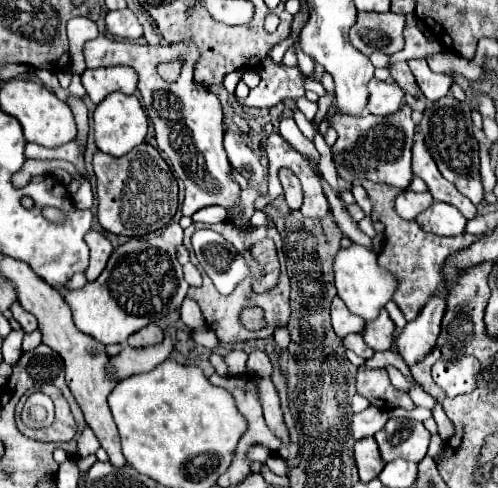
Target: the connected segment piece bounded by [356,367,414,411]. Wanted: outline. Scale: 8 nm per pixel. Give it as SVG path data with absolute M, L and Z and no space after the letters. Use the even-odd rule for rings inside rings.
M360 367L356 375L356 390L382 411L390 411L396 407L404 407L404 409L414 407L412 399L390 383L388 373L384 369Z

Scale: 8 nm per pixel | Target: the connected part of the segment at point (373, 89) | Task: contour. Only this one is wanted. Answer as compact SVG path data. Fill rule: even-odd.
M370 79L366 109L372 115L390 115L398 111L402 103L404 103L404 93L396 83Z

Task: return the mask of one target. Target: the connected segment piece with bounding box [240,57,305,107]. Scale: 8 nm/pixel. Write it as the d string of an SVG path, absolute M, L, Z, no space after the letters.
M270 57L264 59L259 66L260 83L250 89L246 99L240 99L242 105L250 107L274 107L284 99L300 99L305 89L299 68L274 64Z

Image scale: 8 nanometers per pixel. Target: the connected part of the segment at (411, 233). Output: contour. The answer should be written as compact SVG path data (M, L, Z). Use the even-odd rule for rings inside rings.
M366 181L362 187L368 191L368 197L372 201L372 219L378 219L384 223L386 231L386 243L384 249L378 253L378 263L384 263L384 269L396 277L396 293L392 295L392 301L400 307L407 321L414 320L418 311L424 307L424 301L428 295L432 295L438 289L440 283L440 269L448 255L452 255L458 249L468 247L476 241L474 235L456 235L456 237L436 237L432 233L426 233L418 227L416 221L406 221L396 215L394 211L394 197L400 193L390 185L384 183L372 183ZM384 255L384 259L382 259Z

